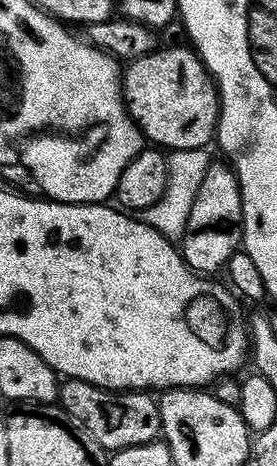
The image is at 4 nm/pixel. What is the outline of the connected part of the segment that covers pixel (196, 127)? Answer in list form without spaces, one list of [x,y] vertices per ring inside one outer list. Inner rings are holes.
[[[189,45],[178,47],[168,47],[166,49],[155,49],[153,54],[136,58],[122,70],[122,99],[126,102],[126,111],[130,114],[130,119],[137,124],[142,132],[143,139],[147,143],[158,148],[165,148],[167,151],[179,150],[180,148],[206,148],[215,141],[218,132],[218,85],[214,83],[214,77],[206,70],[206,65],[199,58],[197,52]]]

